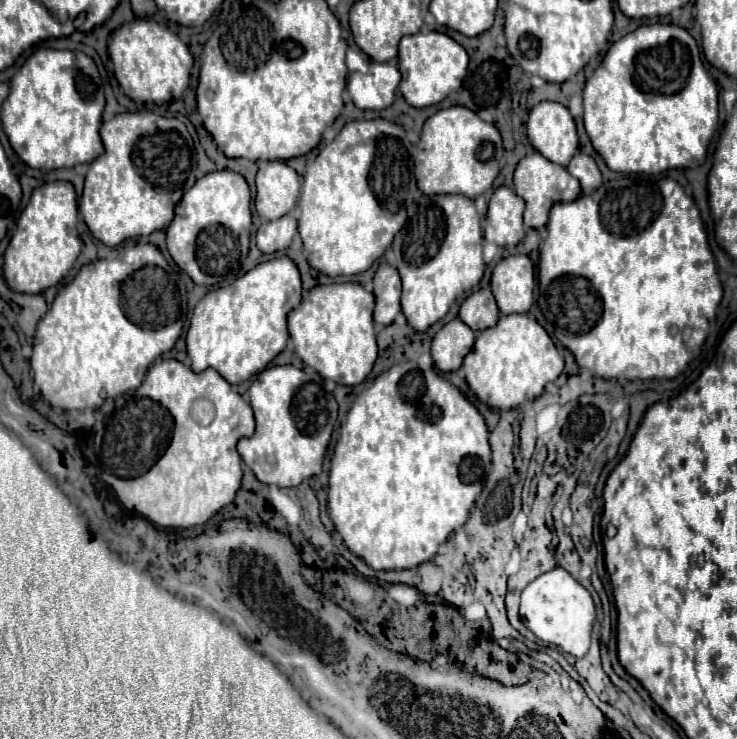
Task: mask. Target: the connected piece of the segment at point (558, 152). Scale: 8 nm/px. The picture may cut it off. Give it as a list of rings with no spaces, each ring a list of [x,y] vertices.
[[[539,102],[531,108],[527,138],[537,152],[561,166],[567,166],[579,148],[575,120],[559,102]]]

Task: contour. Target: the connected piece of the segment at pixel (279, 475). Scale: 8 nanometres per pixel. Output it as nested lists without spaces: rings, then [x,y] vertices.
[[[273,366],[273,368],[265,368],[251,384],[249,396],[251,396],[251,408],[255,412],[257,430],[251,438],[239,440],[237,450],[241,458],[245,460],[245,464],[255,472],[255,476],[263,484],[299,486],[303,480],[321,472],[323,456],[331,440],[333,424],[337,418],[337,412],[327,410],[327,392],[325,392],[323,382],[325,380],[317,372],[297,370],[293,366]]]

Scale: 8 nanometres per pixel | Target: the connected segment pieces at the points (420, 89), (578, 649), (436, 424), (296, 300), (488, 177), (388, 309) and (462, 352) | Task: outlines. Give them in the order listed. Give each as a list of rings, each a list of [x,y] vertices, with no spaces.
[[[419,32],[413,36],[403,36],[399,44],[399,70],[401,84],[399,90],[403,98],[417,108],[425,108],[441,102],[451,92],[457,92],[467,76],[469,56],[467,50],[443,32]]]
[[[557,566],[535,578],[521,594],[519,616],[523,624],[543,642],[559,646],[563,652],[577,658],[589,650],[589,634],[595,622],[595,608],[589,590],[585,590],[565,568]]]
[[[405,362],[405,364],[395,364],[393,368],[389,368],[387,372],[379,374],[375,378],[375,382],[371,384],[371,388],[363,390],[349,414],[347,414],[347,422],[345,426],[341,426],[339,432],[339,440],[335,446],[335,454],[331,458],[331,472],[329,472],[329,488],[327,492],[327,508],[335,530],[343,536],[345,546],[361,556],[373,570],[403,570],[403,568],[415,568],[421,565],[421,562],[430,561],[439,549],[439,546],[447,540],[447,536],[451,532],[455,532],[453,528],[461,528],[469,516],[469,510],[475,502],[475,498],[479,496],[481,488],[483,488],[483,476],[487,472],[487,466],[491,464],[491,446],[489,446],[489,430],[485,424],[485,418],[479,414],[479,410],[461,394],[461,390],[457,386],[453,386],[449,380],[445,380],[437,370],[427,370],[421,372],[413,362]]]
[[[279,256],[263,262],[237,278],[233,284],[207,292],[195,306],[191,326],[187,332],[187,354],[191,358],[191,368],[201,372],[205,368],[215,368],[229,384],[241,384],[253,374],[261,372],[287,344],[287,314],[301,304],[301,274],[297,264],[289,256]]]
[[[451,106],[427,118],[416,147],[412,152],[414,173],[423,194],[465,194],[475,198],[493,186],[503,158],[503,142],[495,124],[481,120],[465,106]]]
[[[381,264],[373,278],[373,292],[377,298],[373,320],[379,324],[391,324],[401,310],[401,278],[391,264]]]
[[[455,318],[447,322],[433,338],[431,356],[435,366],[441,372],[453,372],[459,370],[463,364],[463,358],[473,348],[475,332],[461,322],[461,318]]]

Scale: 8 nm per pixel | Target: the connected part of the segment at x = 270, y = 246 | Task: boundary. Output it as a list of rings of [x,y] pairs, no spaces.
[[[287,214],[287,216],[281,216],[279,220],[259,226],[257,248],[263,254],[273,254],[277,250],[289,248],[295,236],[297,236],[297,220],[291,214]]]

